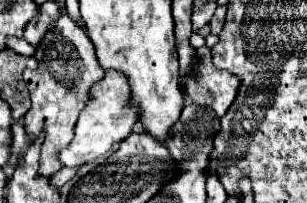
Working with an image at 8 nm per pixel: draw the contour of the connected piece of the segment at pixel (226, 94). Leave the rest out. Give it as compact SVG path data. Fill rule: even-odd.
M208 46L198 48L198 56L202 56L202 60L198 60L200 80L190 80L190 84L186 84L186 94L194 104L210 106L218 116L224 116L238 94L240 78L226 70L214 68Z

